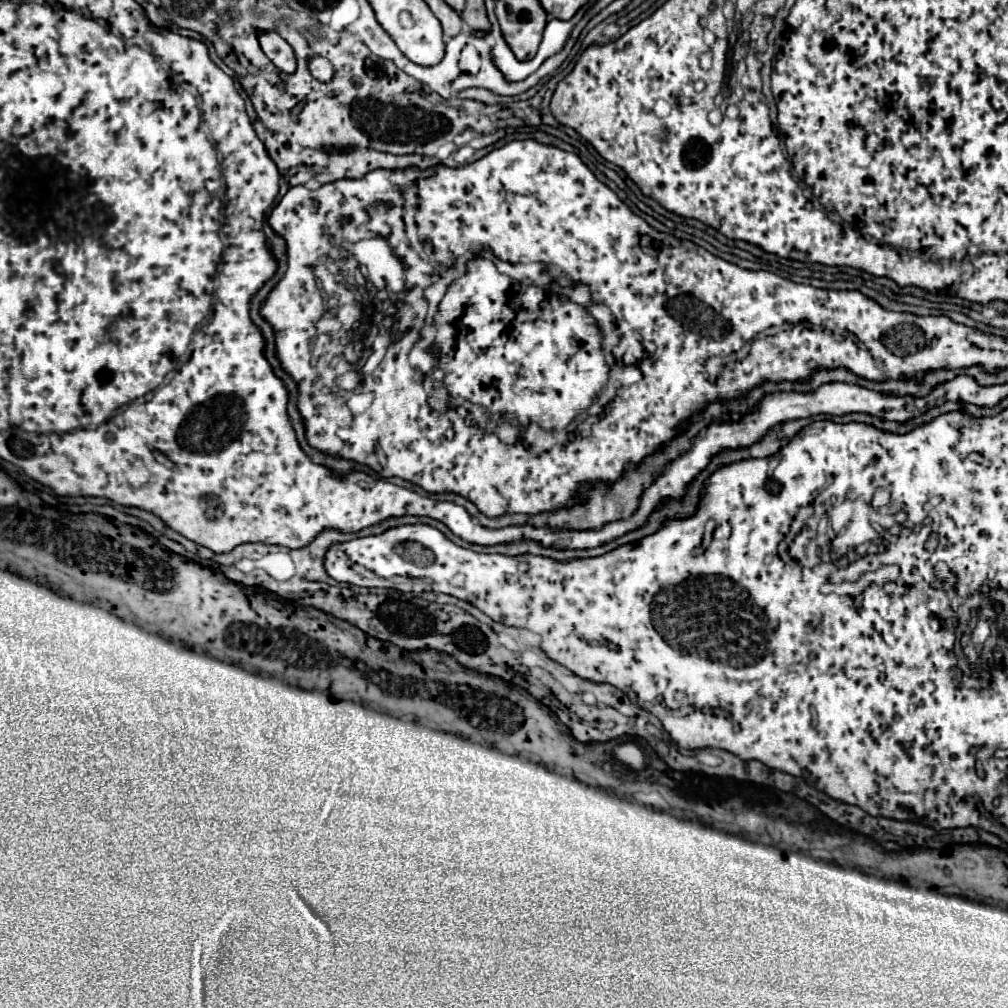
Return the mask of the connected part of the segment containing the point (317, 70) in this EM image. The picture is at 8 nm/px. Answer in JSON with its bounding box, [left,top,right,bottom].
[308,57,334,81]

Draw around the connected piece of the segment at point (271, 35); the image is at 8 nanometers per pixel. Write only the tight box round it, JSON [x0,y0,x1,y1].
[258,31,296,73]

